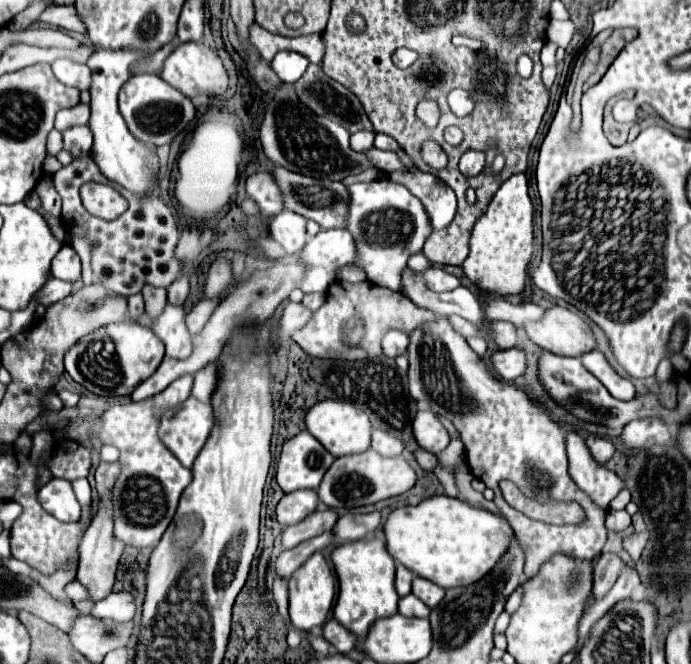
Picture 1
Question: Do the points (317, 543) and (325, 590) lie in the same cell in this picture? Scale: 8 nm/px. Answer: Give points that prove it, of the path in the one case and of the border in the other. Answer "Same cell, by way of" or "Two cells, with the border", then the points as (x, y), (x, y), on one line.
Two cells, with the border (289, 580), (293, 577), (293, 574), (314, 553), (321, 552)

